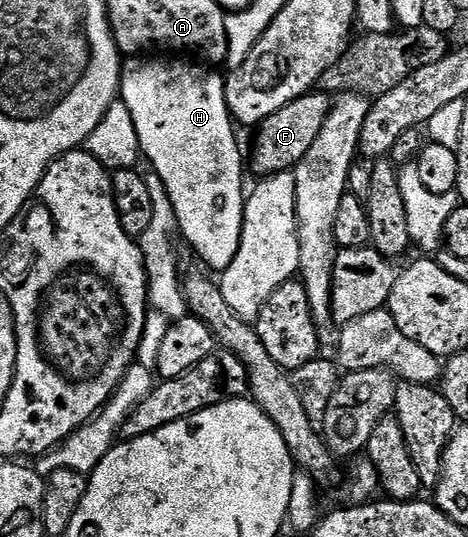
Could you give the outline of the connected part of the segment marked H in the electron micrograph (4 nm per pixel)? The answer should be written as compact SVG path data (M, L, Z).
M184 58L156 59L160 60L148 60L123 73L119 99L130 110L130 118L134 118L134 130L138 130L143 159L152 163L151 171L162 178L170 194L179 235L188 239L189 246L200 255L205 269L213 268L208 270L219 274L228 269L230 262L234 262L234 254L238 254L246 199L246 160L240 157L240 144L236 141L235 132L237 129L228 110L224 93L225 77L219 76L216 70L203 72L199 63Z

